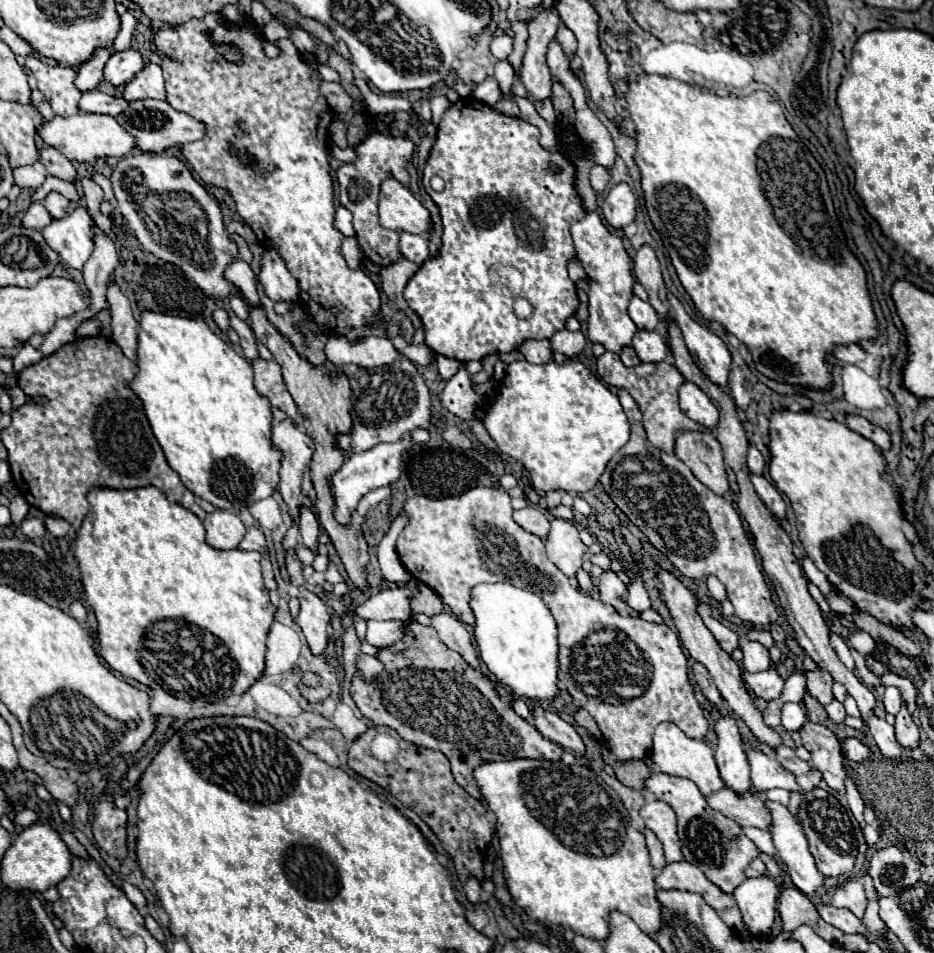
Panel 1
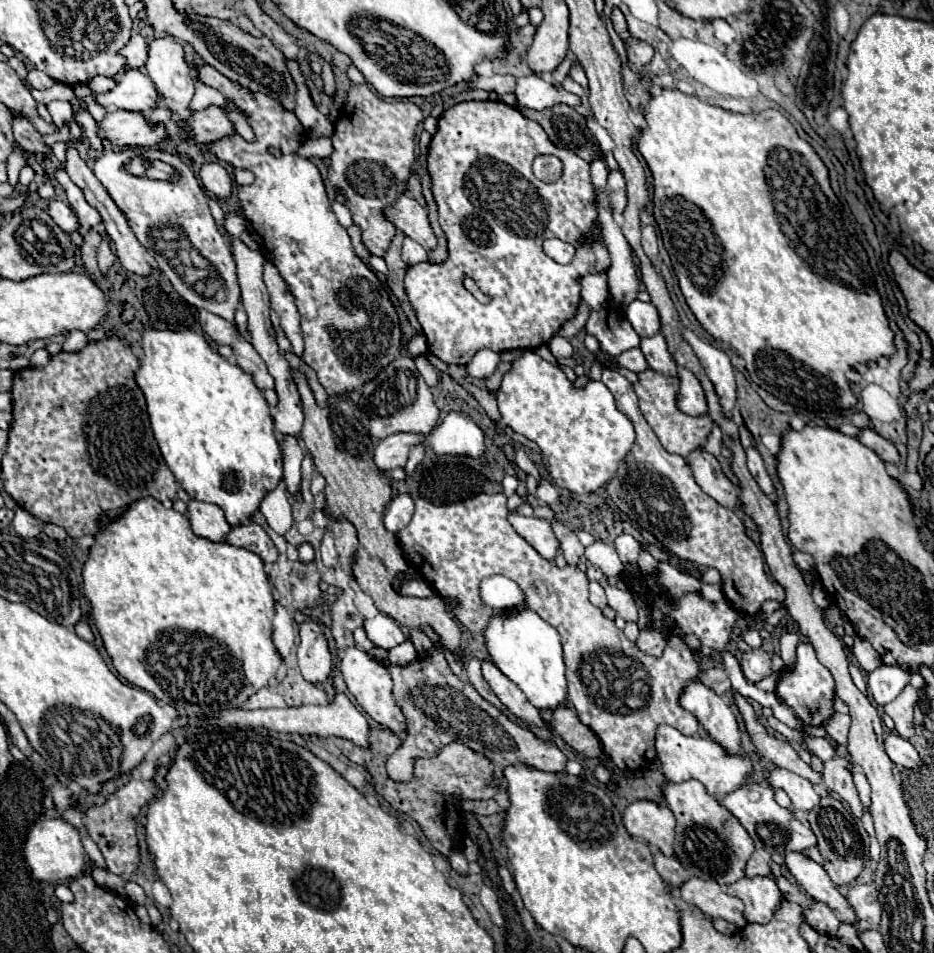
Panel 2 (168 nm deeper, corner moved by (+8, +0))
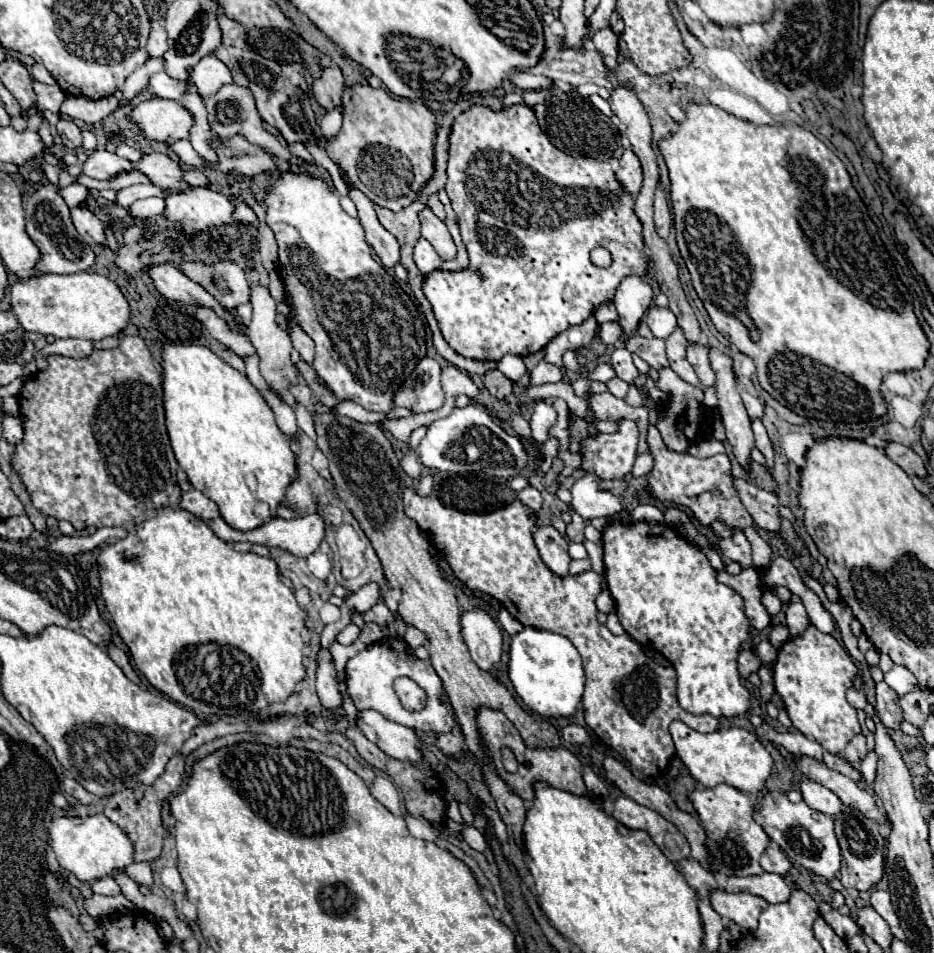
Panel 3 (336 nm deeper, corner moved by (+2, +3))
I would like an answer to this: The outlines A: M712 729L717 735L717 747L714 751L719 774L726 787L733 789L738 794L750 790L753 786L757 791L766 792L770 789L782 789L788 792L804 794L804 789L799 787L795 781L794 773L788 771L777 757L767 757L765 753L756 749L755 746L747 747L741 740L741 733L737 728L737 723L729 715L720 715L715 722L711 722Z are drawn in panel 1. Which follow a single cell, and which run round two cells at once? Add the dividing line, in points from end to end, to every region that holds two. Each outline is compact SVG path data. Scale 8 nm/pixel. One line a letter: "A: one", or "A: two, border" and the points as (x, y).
A: two, border (748, 748), (745, 754), (748, 760), (749, 779), (752, 785)

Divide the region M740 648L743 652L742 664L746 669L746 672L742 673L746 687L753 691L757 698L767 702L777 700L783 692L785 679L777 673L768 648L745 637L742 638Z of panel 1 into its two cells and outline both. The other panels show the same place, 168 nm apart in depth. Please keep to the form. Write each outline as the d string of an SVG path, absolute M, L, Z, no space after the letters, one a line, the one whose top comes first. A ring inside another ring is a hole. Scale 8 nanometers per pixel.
M743 637L740 644L743 652L742 664L748 673L755 673L774 668L770 653L767 647L758 643L758 641L747 640Z
M775 667L771 670L755 673L743 672L742 678L746 683L746 687L753 691L757 698L760 697L769 702L772 699L777 700L785 686L785 679L777 672Z

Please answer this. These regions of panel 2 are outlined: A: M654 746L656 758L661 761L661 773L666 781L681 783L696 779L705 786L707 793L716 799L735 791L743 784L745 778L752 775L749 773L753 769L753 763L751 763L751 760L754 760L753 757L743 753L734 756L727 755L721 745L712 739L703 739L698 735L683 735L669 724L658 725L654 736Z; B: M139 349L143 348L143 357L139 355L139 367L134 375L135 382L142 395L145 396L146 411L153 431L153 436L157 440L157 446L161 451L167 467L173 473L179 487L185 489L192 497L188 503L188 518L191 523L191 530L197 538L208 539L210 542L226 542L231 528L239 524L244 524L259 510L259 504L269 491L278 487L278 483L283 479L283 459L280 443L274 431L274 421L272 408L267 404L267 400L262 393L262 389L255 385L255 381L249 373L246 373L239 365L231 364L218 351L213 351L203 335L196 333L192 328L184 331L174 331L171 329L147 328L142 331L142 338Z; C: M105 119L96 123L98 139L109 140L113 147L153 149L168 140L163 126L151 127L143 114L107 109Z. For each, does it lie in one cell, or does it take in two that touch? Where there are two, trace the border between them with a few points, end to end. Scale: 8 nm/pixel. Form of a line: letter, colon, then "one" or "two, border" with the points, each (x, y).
A: one
B: two, border (192, 499), (216, 504), (221, 509), (224, 518), (232, 526)
C: one

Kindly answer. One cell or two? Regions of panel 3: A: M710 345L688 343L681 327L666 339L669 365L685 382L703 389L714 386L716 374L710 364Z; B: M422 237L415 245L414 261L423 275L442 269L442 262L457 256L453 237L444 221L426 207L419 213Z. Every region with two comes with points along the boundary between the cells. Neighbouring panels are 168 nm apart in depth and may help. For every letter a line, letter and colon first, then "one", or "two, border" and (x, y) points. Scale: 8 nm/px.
A: two, border (687, 342), (685, 357), (702, 386)
B: two, border (421, 237), (433, 248), (444, 260)

